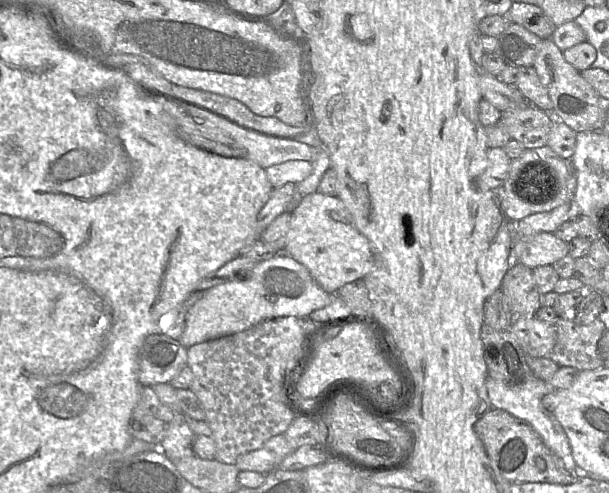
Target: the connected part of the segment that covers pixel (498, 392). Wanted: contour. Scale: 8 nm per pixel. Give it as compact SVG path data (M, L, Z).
M533 373L529 374L525 380L517 386L508 386L488 376L485 381L489 400L495 409L502 409L515 416L516 418L529 424L535 432L540 436L545 445L559 458L562 459L564 466L570 472L580 477L591 477L591 475L582 472L576 465L569 440L552 412L544 408L542 404L543 397L551 392L548 382L537 378Z

